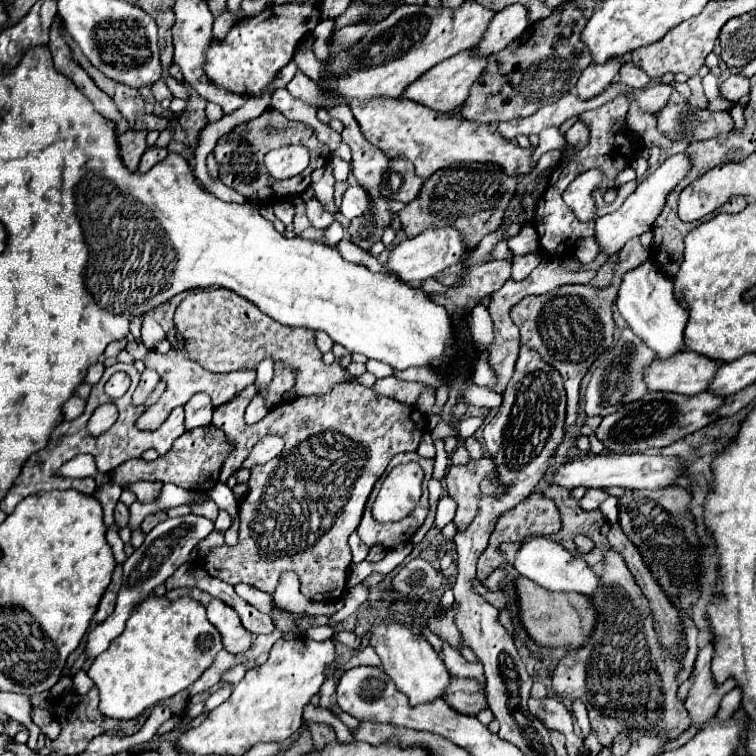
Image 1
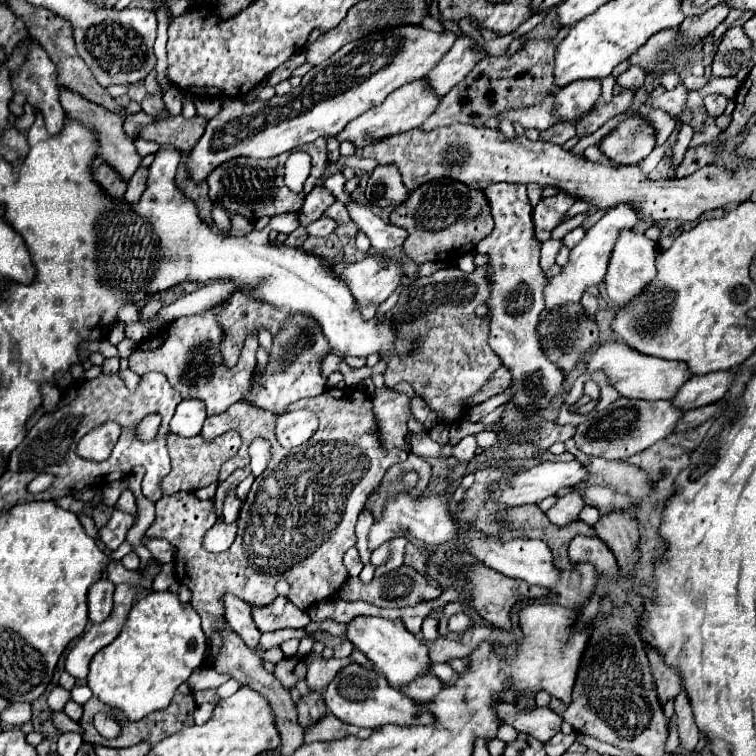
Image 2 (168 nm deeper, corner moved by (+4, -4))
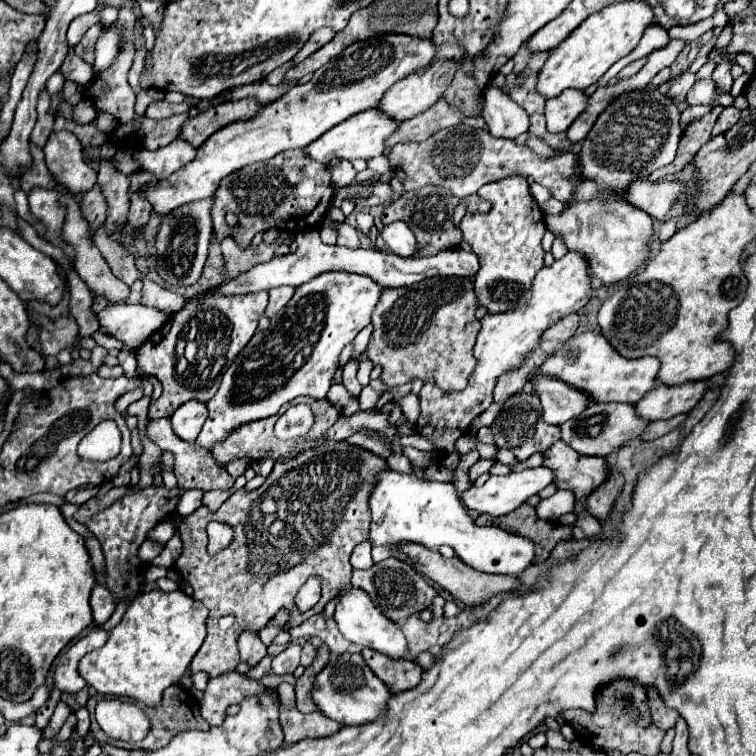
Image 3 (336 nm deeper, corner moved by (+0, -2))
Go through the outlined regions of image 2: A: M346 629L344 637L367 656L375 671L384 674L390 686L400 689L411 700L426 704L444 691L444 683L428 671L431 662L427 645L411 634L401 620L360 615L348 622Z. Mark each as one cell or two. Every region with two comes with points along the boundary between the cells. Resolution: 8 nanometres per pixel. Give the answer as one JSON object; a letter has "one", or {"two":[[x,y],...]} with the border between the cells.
{"A":{"two":[[427,671],[418,675],[400,689]]}}

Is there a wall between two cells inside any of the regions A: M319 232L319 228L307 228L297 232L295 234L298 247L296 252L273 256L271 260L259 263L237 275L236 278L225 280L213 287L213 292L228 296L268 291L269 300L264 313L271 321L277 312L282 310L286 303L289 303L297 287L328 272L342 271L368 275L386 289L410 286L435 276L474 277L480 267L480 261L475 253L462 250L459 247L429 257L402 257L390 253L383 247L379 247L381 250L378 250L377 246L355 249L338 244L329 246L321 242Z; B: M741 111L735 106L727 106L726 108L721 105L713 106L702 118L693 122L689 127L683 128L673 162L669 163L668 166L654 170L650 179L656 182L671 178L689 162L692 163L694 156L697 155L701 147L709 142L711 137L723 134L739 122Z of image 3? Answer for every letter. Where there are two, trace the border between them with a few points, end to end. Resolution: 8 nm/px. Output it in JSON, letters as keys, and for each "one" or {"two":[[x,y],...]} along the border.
{"A":{"two":[[295,289],[285,284],[273,287],[268,291]]},"B":{"two":[[724,108],[714,121],[711,129],[712,136]]}}

